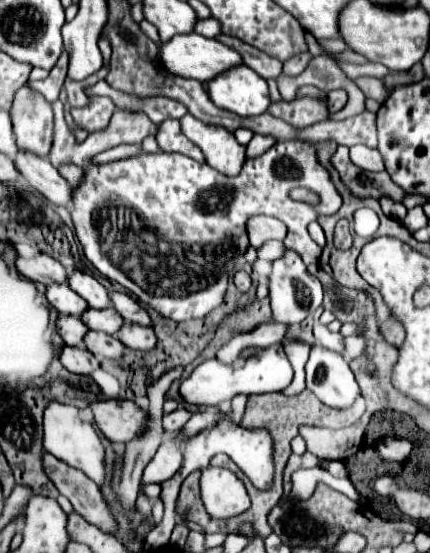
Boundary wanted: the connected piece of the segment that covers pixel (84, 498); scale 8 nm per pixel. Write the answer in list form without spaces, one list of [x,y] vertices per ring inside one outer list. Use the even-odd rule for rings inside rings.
[[[45,453],[43,465],[45,475],[53,481],[57,491],[71,501],[79,515],[101,527],[105,533],[115,533],[115,521],[109,513],[109,505],[105,503],[95,481],[91,481],[83,471],[69,467],[65,461],[59,461],[51,453]]]

